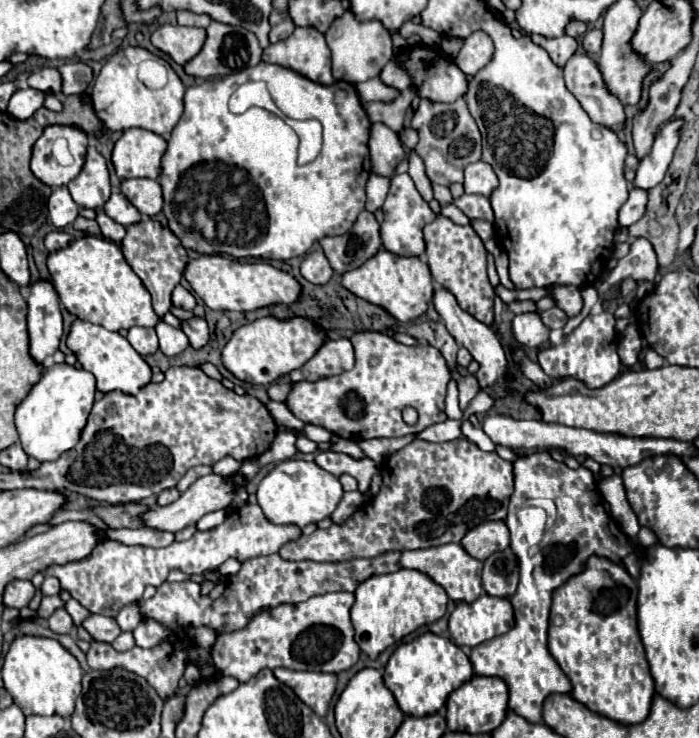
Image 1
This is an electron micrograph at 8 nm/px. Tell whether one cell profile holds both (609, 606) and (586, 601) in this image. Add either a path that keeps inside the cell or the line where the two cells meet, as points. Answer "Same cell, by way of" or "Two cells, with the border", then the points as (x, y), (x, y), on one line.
Same cell, by way of (598, 601)

